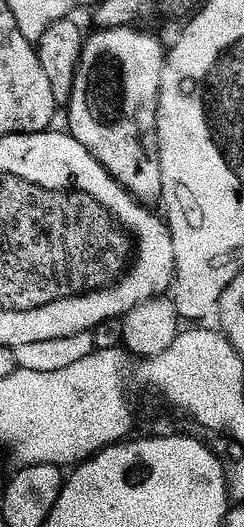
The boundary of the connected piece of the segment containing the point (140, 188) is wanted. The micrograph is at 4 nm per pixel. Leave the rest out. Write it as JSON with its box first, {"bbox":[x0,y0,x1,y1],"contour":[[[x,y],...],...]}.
{"bbox":[67,26,166,207],"contour":[[[123,26],[122,28],[114,28],[113,30],[97,29],[96,34],[89,33],[84,43],[84,51],[80,57],[80,68],[73,81],[70,91],[72,99],[68,102],[68,126],[67,133],[71,134],[74,140],[78,140],[78,144],[82,144],[82,148],[86,148],[86,152],[90,152],[90,156],[94,156],[98,160],[98,164],[102,164],[102,168],[106,168],[106,172],[110,176],[114,176],[114,180],[118,180],[118,184],[122,184],[122,188],[126,188],[126,192],[130,192],[143,206],[155,207],[162,199],[162,164],[160,163],[160,146],[156,142],[156,121],[158,120],[158,112],[160,111],[160,89],[162,88],[162,72],[164,71],[164,59],[166,57],[166,46],[161,39],[154,33],[143,34],[140,28],[131,26]]]}

